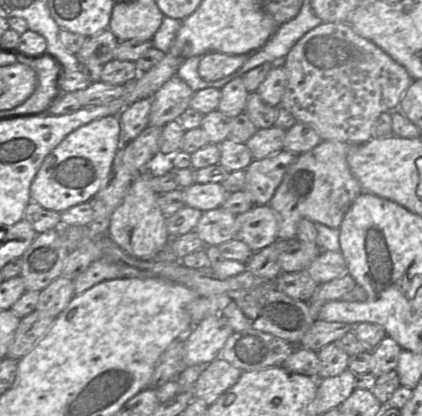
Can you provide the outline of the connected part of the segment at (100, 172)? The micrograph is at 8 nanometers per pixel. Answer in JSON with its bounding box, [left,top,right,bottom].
[30,115,121,213]

